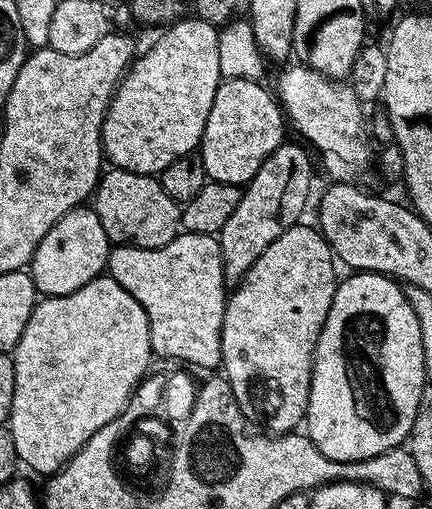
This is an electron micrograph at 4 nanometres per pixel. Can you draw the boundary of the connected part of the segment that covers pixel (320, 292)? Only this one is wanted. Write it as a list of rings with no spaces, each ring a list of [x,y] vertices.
[[[296,223],[286,229],[265,251],[261,251],[261,259],[249,267],[245,279],[234,286],[228,296],[227,309],[223,313],[223,359],[222,372],[231,385],[237,403],[250,406],[251,388],[255,380],[263,381],[263,389],[271,393],[267,397],[267,405],[271,410],[267,417],[275,421],[283,417],[283,429],[294,430],[295,425],[307,416],[309,391],[311,390],[311,369],[315,365],[315,348],[323,330],[325,319],[329,315],[329,307],[333,303],[337,276],[335,277],[336,258],[327,240],[318,228],[311,229],[304,223]]]

